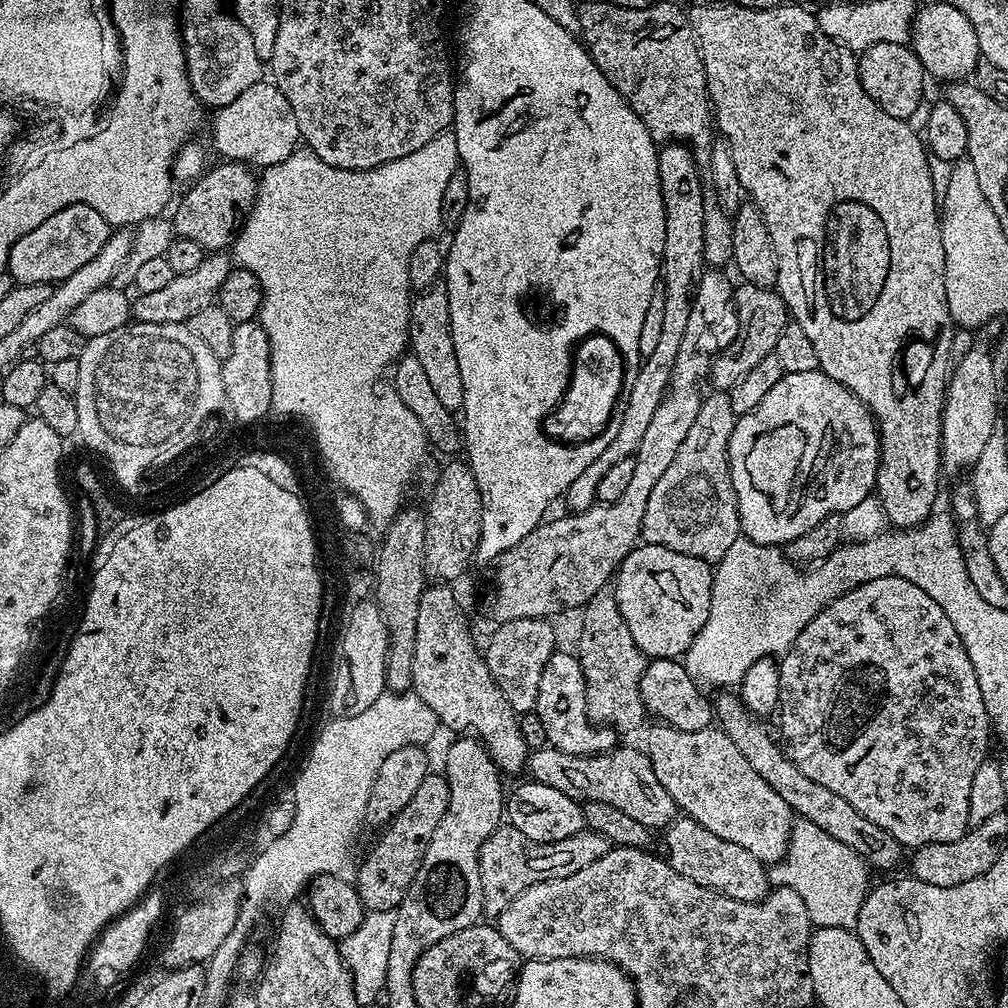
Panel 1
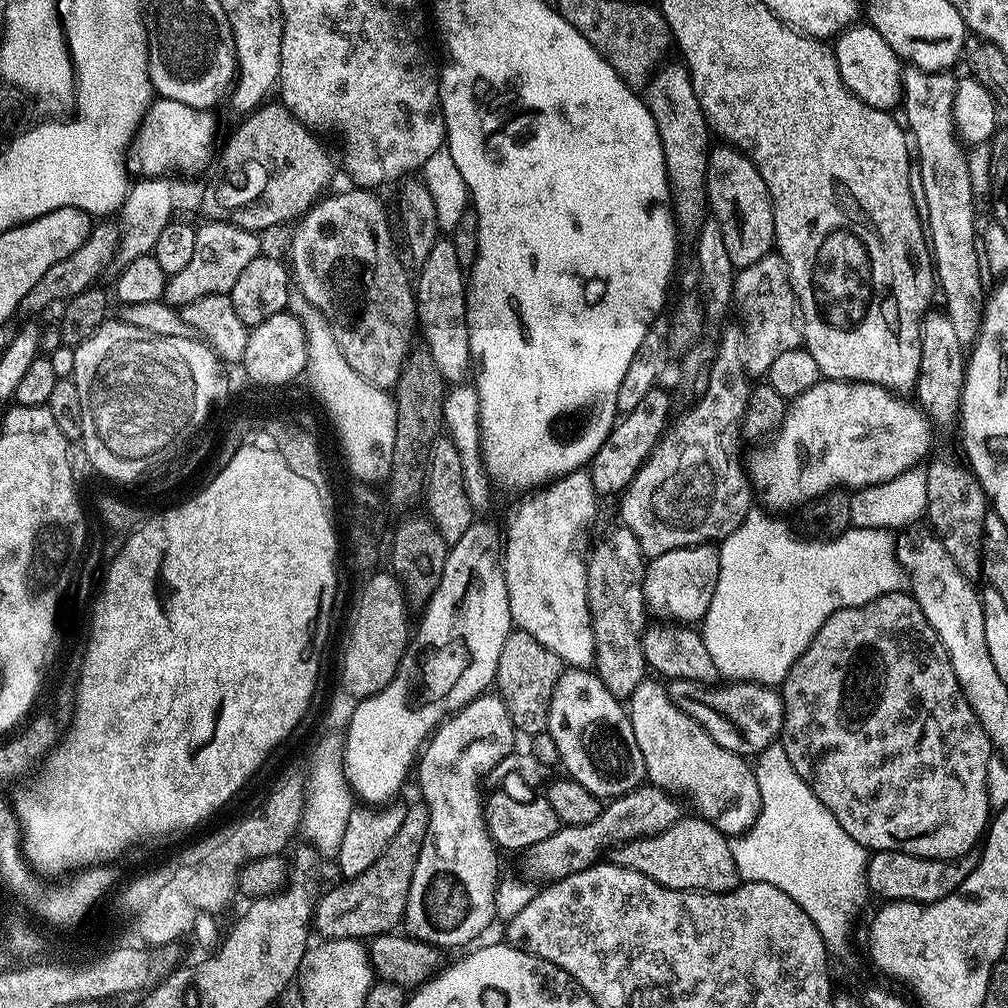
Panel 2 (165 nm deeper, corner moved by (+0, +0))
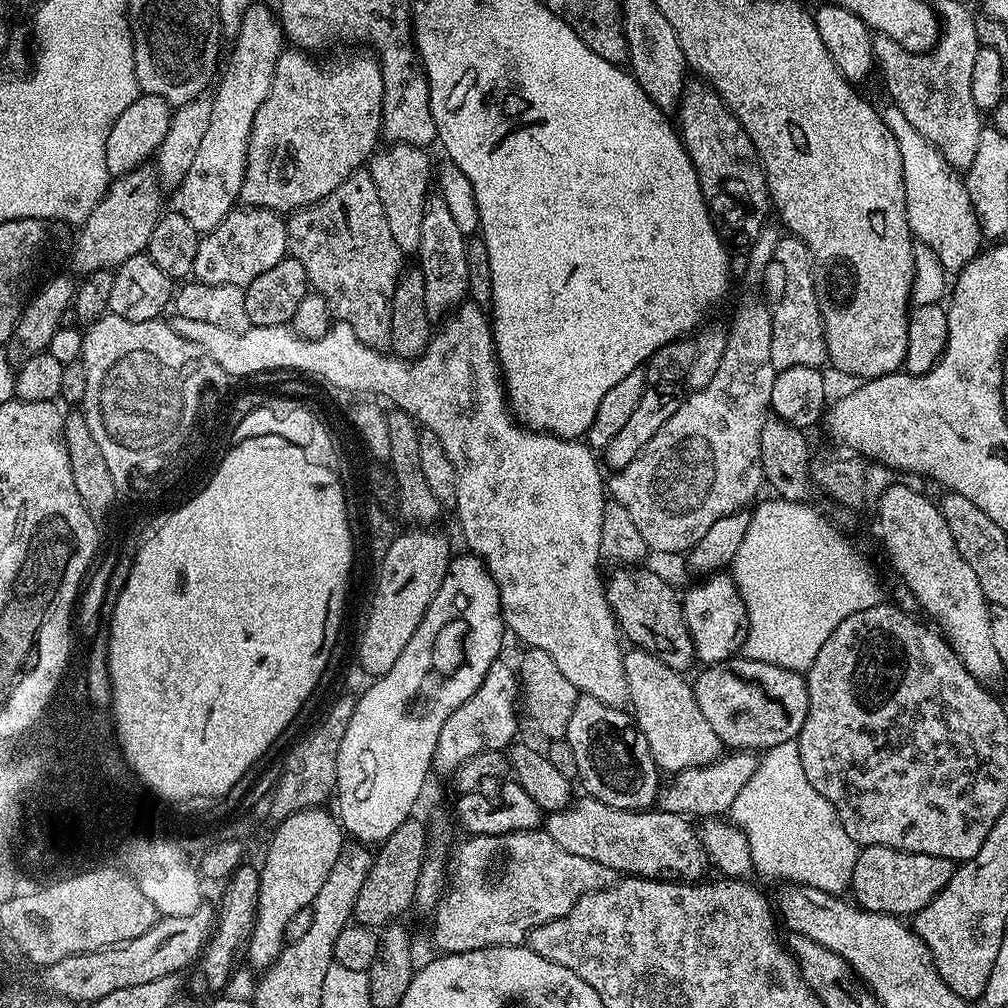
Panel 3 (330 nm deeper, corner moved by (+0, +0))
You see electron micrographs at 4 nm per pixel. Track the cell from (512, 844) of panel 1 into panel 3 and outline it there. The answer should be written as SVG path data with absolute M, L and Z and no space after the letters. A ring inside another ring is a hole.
M732 750L721 755L720 759L712 764L673 772L656 791L655 807L661 812L678 814L685 818L723 817L731 813L734 798L738 798L739 792L746 787L746 782L754 778L757 761L757 757L751 751Z

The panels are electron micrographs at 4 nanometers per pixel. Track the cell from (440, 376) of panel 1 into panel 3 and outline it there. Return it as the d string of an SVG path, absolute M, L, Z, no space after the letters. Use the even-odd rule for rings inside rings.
M429 207L428 213L422 218L418 266L426 278L426 310L433 322L447 317L467 297L464 295L468 292L468 244L448 208Z

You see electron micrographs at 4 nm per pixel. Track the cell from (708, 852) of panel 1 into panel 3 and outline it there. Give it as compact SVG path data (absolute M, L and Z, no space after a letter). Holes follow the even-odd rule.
M577 799L561 812L547 813L548 836L554 838L562 850L578 854L578 858L590 858L590 862L611 868L613 873L641 878L696 882L710 868L708 852L700 840L699 831L695 827L692 829L691 819L659 810L631 812L611 808L601 800L583 799Z

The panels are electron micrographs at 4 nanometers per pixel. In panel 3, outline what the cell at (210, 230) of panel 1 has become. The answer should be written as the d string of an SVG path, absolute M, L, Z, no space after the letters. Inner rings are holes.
M285 50L278 58L278 66L274 74L274 82L270 86L270 94L266 94L266 102L258 106L258 114L254 114L254 126L248 139L248 161L244 171L244 181L240 187L240 200L250 208L269 208L272 212L291 214L302 208L309 208L311 204L317 204L326 194L338 190L346 178L350 178L355 172L361 171L369 163L370 157L377 151L378 143L382 136L380 127L380 106L384 103L384 83L382 82L382 70L380 62L375 55L352 56L348 64L340 64L327 72L320 64L315 64L313 57L303 50Z

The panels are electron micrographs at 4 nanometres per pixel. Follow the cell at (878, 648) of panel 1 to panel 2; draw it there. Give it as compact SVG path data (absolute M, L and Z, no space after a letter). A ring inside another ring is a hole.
M907 591L886 592L862 606L843 608L826 622L814 634L814 642L806 646L806 650L794 662L794 666L786 674L782 685L784 698L784 730L782 743L786 750L786 758L798 770L798 774L810 781L814 794L827 806L830 814L838 818L842 830L872 852L905 852L922 858L935 860L957 860L959 856L973 851L981 843L990 823L990 809L986 794L986 766L994 754L994 749L986 730L982 730L982 722L974 714L970 702L962 694L958 686L958 678L954 674L954 666L950 666L950 654L946 654L946 646L942 646L942 638L926 620L922 606Z

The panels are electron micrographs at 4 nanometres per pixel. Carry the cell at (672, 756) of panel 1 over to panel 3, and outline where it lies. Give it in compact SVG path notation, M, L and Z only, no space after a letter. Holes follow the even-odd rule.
M638 647L624 652L624 673L628 683L628 700L632 704L631 715L646 738L646 746L650 746L657 769L671 774L706 766L720 759L722 745L718 734L714 734L710 722L706 722L702 710L698 710L693 685L689 681L687 684L681 673Z

